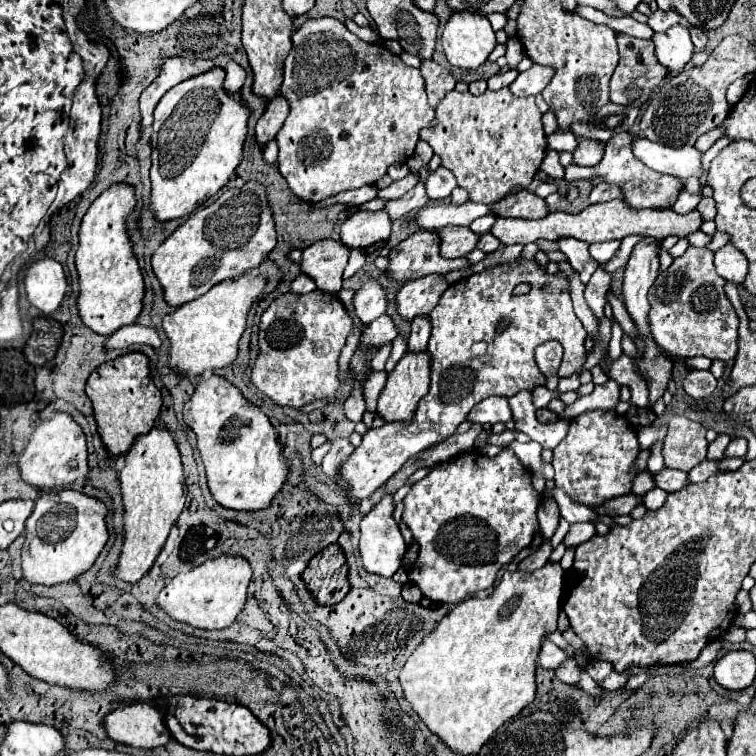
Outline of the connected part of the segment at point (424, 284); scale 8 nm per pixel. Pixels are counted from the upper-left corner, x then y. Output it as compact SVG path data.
M440 274L422 276L420 280L408 280L396 294L398 312L404 320L412 320L418 314L432 312L432 308L438 304L440 296L450 284Z

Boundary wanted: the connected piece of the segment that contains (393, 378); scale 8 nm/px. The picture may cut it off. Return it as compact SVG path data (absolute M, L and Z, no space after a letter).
M428 350L406 352L402 356L402 360L396 364L396 368L388 374L388 382L386 382L384 390L380 392L376 412L380 416L384 416L386 422L394 422L394 420L410 422L418 400L428 394L428 388L430 388L430 356L428 356Z

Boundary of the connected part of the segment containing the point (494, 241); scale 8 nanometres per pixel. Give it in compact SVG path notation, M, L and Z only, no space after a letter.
M484 234L484 236L480 236L480 244L478 244L478 248L480 250L484 250L486 254L488 252L494 252L494 250L498 250L500 248L500 240L494 236L494 234Z

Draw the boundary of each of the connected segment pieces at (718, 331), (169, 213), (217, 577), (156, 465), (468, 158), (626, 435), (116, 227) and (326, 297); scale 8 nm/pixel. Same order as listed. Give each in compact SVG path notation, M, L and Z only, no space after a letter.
M690 246L656 278L648 292L650 330L658 346L672 356L730 360L738 352L738 316L724 294L726 280L714 270L714 252Z
M212 68L170 88L154 110L150 138L150 208L158 220L172 220L192 214L236 174L248 132L248 118L252 112L238 94L224 92L222 84L224 70Z
M224 554L216 560L206 560L204 564L192 568L186 574L174 576L158 594L156 602L174 620L180 620L204 630L218 630L234 624L238 614L244 610L250 580L252 580L250 562L244 560L242 556Z
M154 426L148 434L138 436L126 454L126 464L120 472L124 498L124 546L116 566L116 574L124 582L138 582L154 564L170 528L184 508L184 472L180 450L172 434L164 426Z
M502 88L498 92L486 90L482 96L472 96L470 92L460 94L456 90L450 92L436 110L434 126L424 128L420 132L420 138L426 140L432 146L434 154L442 158L442 166L454 172L458 186L468 190L468 200L488 206L502 200L504 194L514 186L526 188L538 172L548 146L546 134L542 130L542 112L538 110L534 96L512 96L510 88Z
M590 410L570 422L568 436L558 444L552 460L554 482L574 502L584 504L588 508L596 508L608 500L614 500L616 496L632 492L632 482L638 476L638 470L634 468L638 454L638 438L634 428L626 422L626 416L620 416L618 412Z
M112 184L106 192L102 192L92 202L92 206L88 208L88 212L82 218L82 226L80 226L80 248L76 252L76 268L78 268L78 276L80 276L78 308L80 308L82 322L90 330L94 330L96 334L110 336L112 332L120 330L122 326L134 324L138 320L140 312L142 312L142 300L144 300L146 288L144 288L144 278L142 278L142 272L140 272L138 258L132 252L130 234L126 230L126 220L134 212L134 208L136 208L134 188L128 186L128 184Z
M314 290L310 294L282 294L278 300L274 300L268 310L262 314L260 318L260 354L258 360L252 368L252 382L254 386L264 392L266 396L270 396L276 404L280 406L290 406L300 410L306 404L312 404L316 400L328 400L328 404L344 404L346 398L352 394L354 382L356 382L356 374L348 372L344 380L338 378L338 358L340 358L340 350L344 348L350 330L354 328L354 322L348 314L348 310L344 308L344 304L328 294L328 292L320 292Z

